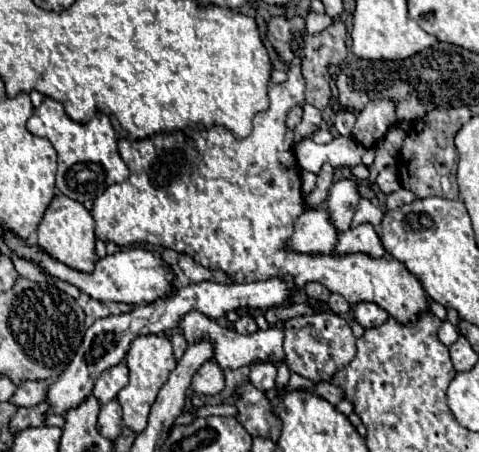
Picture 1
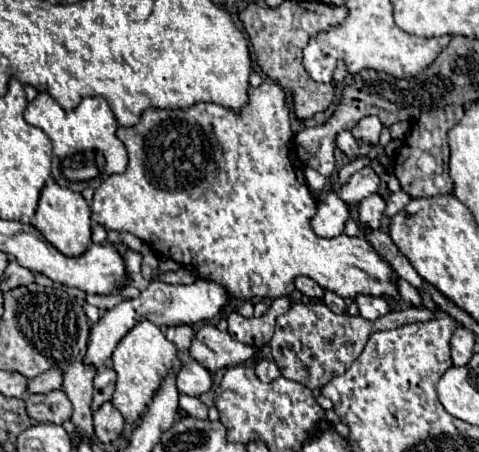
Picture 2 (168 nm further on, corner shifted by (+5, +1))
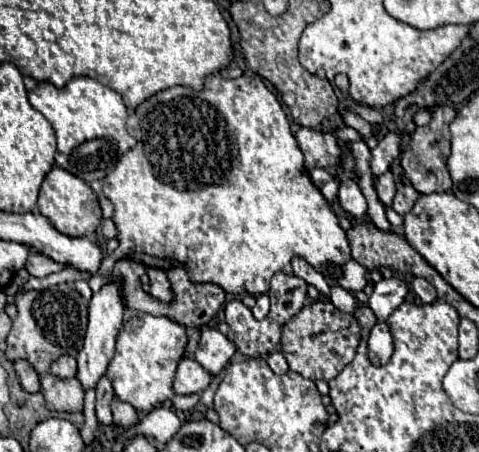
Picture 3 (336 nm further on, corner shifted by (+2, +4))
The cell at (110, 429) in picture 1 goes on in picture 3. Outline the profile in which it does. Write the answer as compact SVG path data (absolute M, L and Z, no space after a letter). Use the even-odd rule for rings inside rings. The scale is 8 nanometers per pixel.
M114 398L110 406L112 406L112 416L114 416L114 422L112 422L114 428L130 428L138 422L136 410L128 406L126 402L120 402L118 398Z

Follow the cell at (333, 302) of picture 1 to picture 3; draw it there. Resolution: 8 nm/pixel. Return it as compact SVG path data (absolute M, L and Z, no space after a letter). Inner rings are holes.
M338 284L330 286L330 302L338 310L342 310L342 312L354 312L356 310L356 298L354 298L354 294L348 292L348 290L344 290Z

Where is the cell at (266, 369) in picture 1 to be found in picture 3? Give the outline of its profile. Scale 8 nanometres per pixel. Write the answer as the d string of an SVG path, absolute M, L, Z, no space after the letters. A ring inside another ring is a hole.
M282 352L270 354L266 362L268 362L268 366L270 366L270 370L272 370L274 374L284 374L284 372L288 370L288 364L286 364L286 358L282 356Z

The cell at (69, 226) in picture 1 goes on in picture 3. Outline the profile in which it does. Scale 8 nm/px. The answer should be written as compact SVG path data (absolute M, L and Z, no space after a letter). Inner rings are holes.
M54 166L42 182L40 196L38 196L38 212L46 216L58 232L72 238L90 236L102 224L102 212L92 188L84 184L80 178L68 174L66 170L60 170L58 166Z

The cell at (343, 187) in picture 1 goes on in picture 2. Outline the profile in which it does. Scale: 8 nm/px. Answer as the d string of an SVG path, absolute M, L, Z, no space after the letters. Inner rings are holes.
M363 167L361 171L357 171L357 173L351 177L351 181L349 181L347 185L343 185L343 187L339 189L339 197L341 197L347 205L359 203L361 199L365 199L365 197L369 197L371 193L375 193L375 191L379 189L379 183L381 183L379 175L377 175L371 167Z

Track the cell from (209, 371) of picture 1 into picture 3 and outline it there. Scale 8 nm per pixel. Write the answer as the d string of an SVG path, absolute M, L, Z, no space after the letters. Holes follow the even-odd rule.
M184 358L178 364L176 376L174 376L174 392L176 394L196 394L202 392L210 384L212 376L208 370L204 370L202 364L198 364L194 358Z

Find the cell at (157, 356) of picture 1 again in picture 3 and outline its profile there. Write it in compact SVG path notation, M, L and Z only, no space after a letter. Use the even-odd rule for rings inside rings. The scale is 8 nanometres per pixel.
M132 314L124 322L118 338L116 352L108 366L106 376L114 382L114 392L122 402L128 402L138 412L150 412L168 398L174 398L172 380L176 366L184 356L186 328L152 314Z

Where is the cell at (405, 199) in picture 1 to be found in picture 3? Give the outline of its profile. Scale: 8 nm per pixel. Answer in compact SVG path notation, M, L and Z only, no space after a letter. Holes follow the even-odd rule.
M402 184L400 188L398 188L398 192L396 192L396 196L394 196L394 204L392 204L392 208L400 214L400 216L404 216L412 206L414 206L414 202L418 200L418 192L410 186L410 184Z

